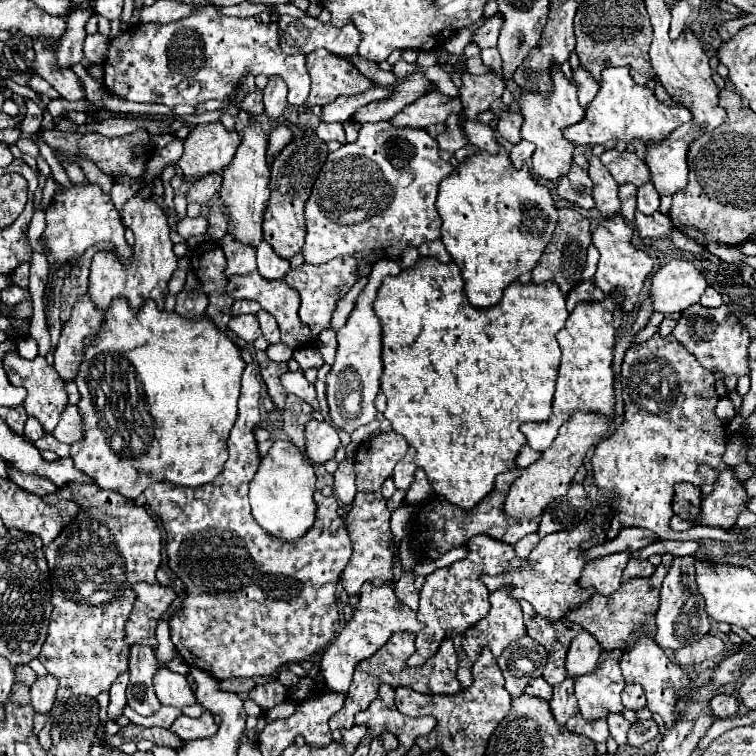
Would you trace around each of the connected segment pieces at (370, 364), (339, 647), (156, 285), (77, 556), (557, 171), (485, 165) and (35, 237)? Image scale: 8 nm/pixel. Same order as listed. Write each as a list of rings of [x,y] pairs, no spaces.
[[[380,260],[372,266],[370,280],[366,288],[360,292],[356,300],[356,308],[350,314],[346,326],[338,330],[338,350],[336,362],[326,376],[326,396],[330,408],[330,420],[336,430],[354,432],[358,426],[364,426],[376,418],[374,398],[380,392],[380,374],[382,374],[382,360],[380,360],[380,320],[372,310],[378,286],[386,276],[396,276],[402,268],[396,260]]]
[[[366,582],[360,590],[360,602],[354,608],[352,620],[344,624],[342,632],[332,640],[332,644],[322,654],[320,672],[324,676],[326,686],[332,692],[346,692],[352,682],[354,666],[370,658],[376,650],[380,650],[394,632],[404,632],[404,630],[410,630],[410,632],[422,630],[422,624],[416,620],[416,612],[396,598],[392,586],[386,584],[386,586],[376,588],[372,582]]]
[[[136,194],[124,204],[120,216],[126,226],[132,226],[132,232],[136,238],[132,256],[118,258],[116,254],[110,254],[108,250],[96,252],[92,266],[90,266],[88,294],[102,312],[110,306],[114,296],[126,296],[130,302],[130,308],[134,308],[134,310],[138,310],[142,306],[144,298],[156,300],[156,304],[162,308],[164,296],[168,294],[168,280],[170,280],[172,272],[178,268],[178,258],[172,252],[168,214],[154,200],[150,200],[150,198],[146,200]]]
[[[72,483],[42,499],[48,504],[56,504],[61,499],[66,499],[81,506],[76,518],[58,534],[58,538],[44,546],[44,556],[50,566],[54,612],[50,618],[48,638],[40,652],[40,662],[50,674],[54,674],[60,680],[56,694],[58,700],[66,700],[78,694],[96,698],[100,692],[110,690],[112,682],[128,670],[130,652],[124,642],[124,624],[134,604],[132,584],[156,582],[156,570],[162,558],[162,536],[156,522],[144,506],[136,506],[134,500],[114,490],[110,492],[94,485]]]
[[[556,64],[552,68],[552,90],[550,90],[550,94],[540,96],[538,92],[522,90],[518,106],[520,106],[520,112],[524,116],[520,136],[536,146],[536,150],[532,154],[534,174],[538,174],[544,180],[558,182],[558,178],[570,170],[572,152],[574,152],[574,144],[566,142],[566,138],[562,136],[562,128],[572,126],[572,124],[576,124],[584,118],[584,108],[578,104],[576,86],[564,76],[560,66]]]
[[[500,146],[496,154],[478,150],[474,158],[466,158],[466,162],[460,162],[458,170],[454,170],[454,174],[446,176],[440,182],[436,210],[442,218],[442,242],[452,260],[458,264],[466,282],[466,296],[476,308],[498,304],[504,288],[536,266],[558,224],[558,210],[548,186],[532,178],[528,166],[516,170],[504,146]]]
[[[43,210],[35,211],[32,220],[30,222],[28,237],[30,238],[30,243],[35,251],[45,254],[47,248],[39,242],[39,238],[45,229],[45,214]]]

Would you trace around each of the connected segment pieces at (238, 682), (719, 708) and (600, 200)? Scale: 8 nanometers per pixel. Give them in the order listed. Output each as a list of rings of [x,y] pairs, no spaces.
[[[230,678],[230,680],[226,680],[226,682],[218,682],[218,686],[220,686],[220,690],[224,690],[224,692],[236,692],[236,694],[246,696],[256,684],[254,684],[250,678]]]
[[[718,694],[718,696],[712,698],[710,708],[712,708],[716,718],[730,718],[730,716],[734,716],[738,712],[740,702],[732,694]]]
[[[590,156],[590,180],[594,182],[594,202],[602,214],[616,214],[620,210],[618,184],[602,166],[598,156]]]

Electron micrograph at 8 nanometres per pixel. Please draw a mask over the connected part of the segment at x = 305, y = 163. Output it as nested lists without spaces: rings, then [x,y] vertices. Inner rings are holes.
[[[308,130],[296,140],[292,140],[272,162],[272,178],[270,178],[270,200],[264,214],[264,240],[274,248],[276,254],[290,260],[304,246],[304,204],[312,190],[312,184],[328,156],[328,146],[322,142],[314,130]]]

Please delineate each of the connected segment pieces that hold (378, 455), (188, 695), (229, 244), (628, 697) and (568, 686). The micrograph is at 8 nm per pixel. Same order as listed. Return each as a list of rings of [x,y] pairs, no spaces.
[[[382,432],[372,440],[362,442],[354,456],[358,492],[380,490],[382,482],[392,476],[396,462],[402,460],[406,450],[408,442],[396,432]]]
[[[160,668],[154,676],[154,692],[158,700],[166,706],[184,708],[190,704],[196,704],[196,696],[186,680],[186,676],[172,672],[168,668]]]
[[[226,234],[220,240],[220,246],[222,246],[226,260],[228,260],[226,276],[250,274],[256,270],[256,248],[254,246],[246,246],[246,244],[238,242],[232,234]]]
[[[626,684],[626,688],[622,690],[622,704],[624,708],[630,708],[630,710],[642,710],[646,706],[646,696],[642,686]]]
[[[566,678],[562,684],[554,686],[550,708],[552,708],[558,724],[566,724],[566,720],[578,712],[578,702],[574,698],[574,680],[572,678]]]

